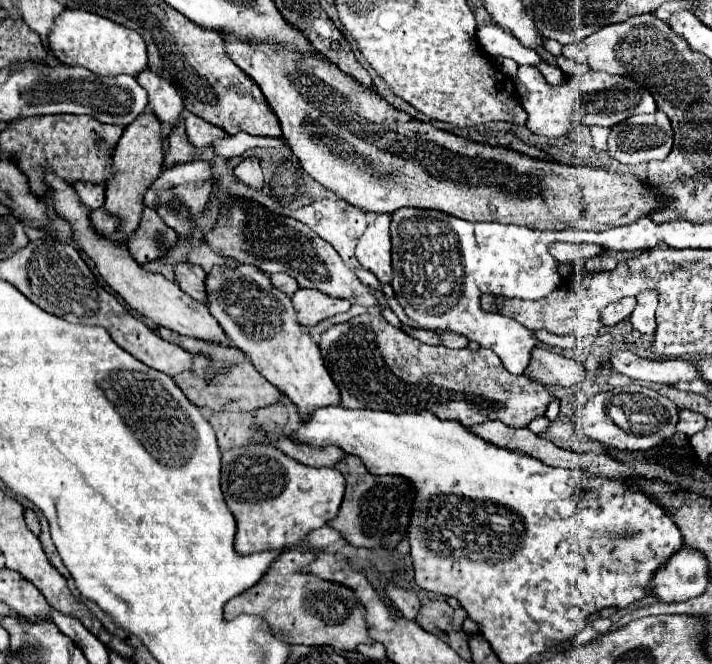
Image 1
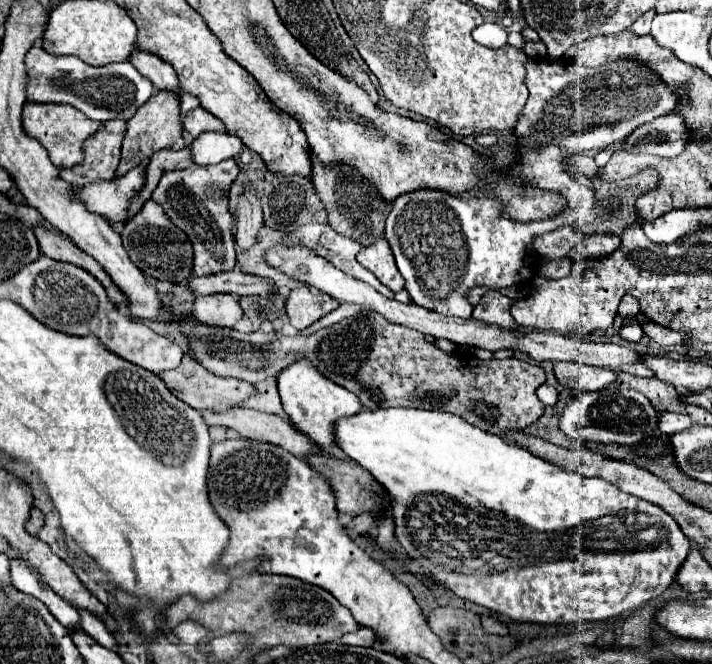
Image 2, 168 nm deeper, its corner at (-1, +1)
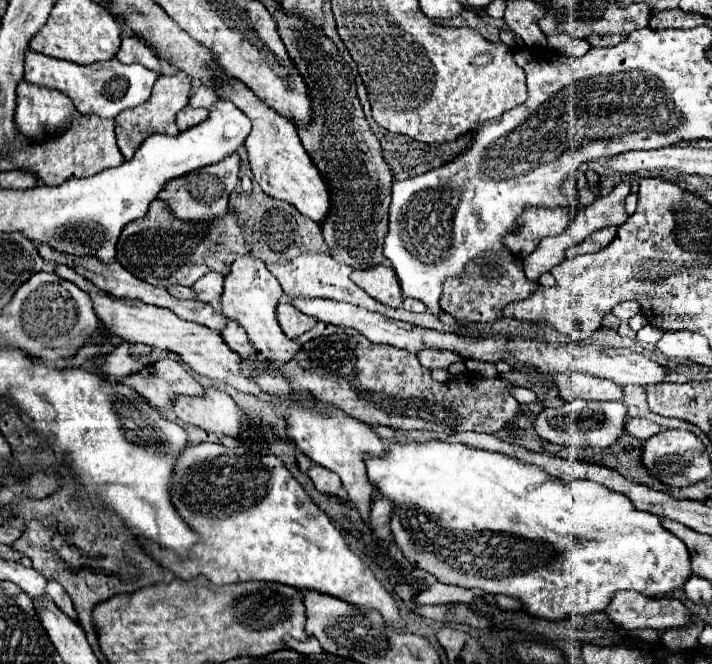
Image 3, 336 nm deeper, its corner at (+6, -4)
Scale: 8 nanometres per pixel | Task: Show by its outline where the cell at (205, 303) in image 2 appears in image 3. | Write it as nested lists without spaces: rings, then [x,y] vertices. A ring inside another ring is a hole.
[[[229,321],[229,327],[225,327],[225,331],[221,331],[221,335],[223,335],[225,343],[227,343],[233,351],[237,351],[243,359],[253,359],[253,357],[257,355],[257,349],[249,343],[247,333],[245,333],[245,329],[243,329],[239,323]]]

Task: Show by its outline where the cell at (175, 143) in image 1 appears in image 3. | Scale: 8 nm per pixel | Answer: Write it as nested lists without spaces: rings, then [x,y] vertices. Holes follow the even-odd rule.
[[[199,85],[197,91],[189,99],[189,105],[191,107],[205,107],[205,109],[209,109],[217,99],[219,99],[219,95],[213,89],[213,85]]]

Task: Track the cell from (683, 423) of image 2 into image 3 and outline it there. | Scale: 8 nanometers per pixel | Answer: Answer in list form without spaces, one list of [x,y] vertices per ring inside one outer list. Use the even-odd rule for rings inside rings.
[[[627,419],[625,421],[625,431],[631,435],[631,437],[637,437],[637,439],[649,439],[649,435],[655,435],[661,427],[649,419]]]

